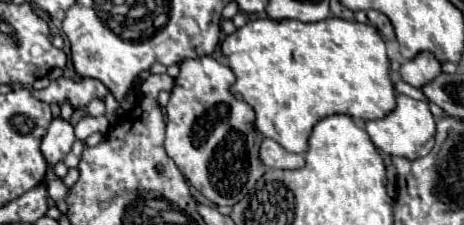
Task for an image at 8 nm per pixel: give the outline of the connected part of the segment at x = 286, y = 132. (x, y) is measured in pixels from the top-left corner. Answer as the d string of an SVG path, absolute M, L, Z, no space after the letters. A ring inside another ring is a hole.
M256 18L248 20L234 34L224 38L222 54L228 60L230 70L236 74L236 84L230 88L232 96L250 104L256 112L258 132L276 140L288 152L306 152L312 126L324 116L348 114L352 118L374 120L386 116L396 106L386 46L370 24L348 22L342 18L326 18L314 24L300 20L278 22L272 18Z

